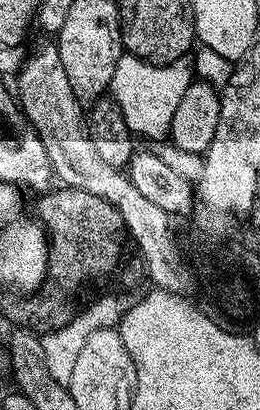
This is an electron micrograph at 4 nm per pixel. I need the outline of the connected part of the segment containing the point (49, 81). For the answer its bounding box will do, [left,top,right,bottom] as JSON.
[17,47,175,240]

